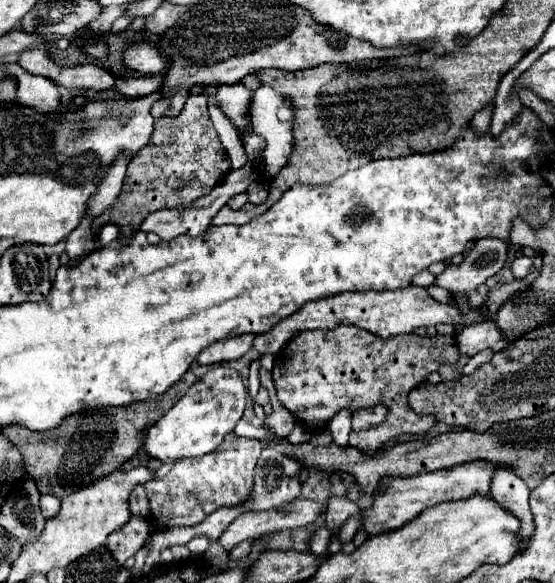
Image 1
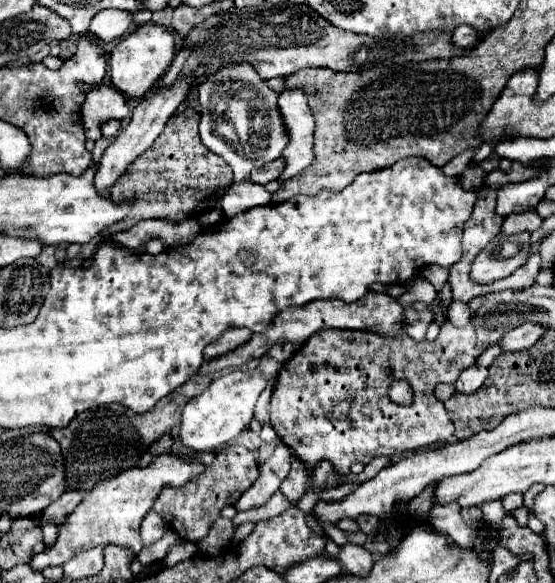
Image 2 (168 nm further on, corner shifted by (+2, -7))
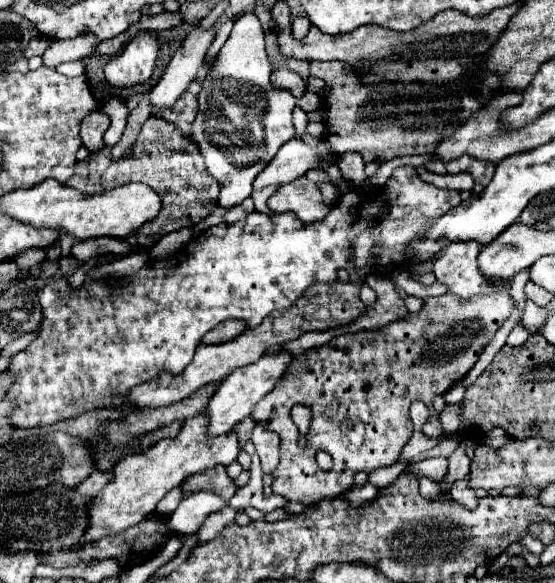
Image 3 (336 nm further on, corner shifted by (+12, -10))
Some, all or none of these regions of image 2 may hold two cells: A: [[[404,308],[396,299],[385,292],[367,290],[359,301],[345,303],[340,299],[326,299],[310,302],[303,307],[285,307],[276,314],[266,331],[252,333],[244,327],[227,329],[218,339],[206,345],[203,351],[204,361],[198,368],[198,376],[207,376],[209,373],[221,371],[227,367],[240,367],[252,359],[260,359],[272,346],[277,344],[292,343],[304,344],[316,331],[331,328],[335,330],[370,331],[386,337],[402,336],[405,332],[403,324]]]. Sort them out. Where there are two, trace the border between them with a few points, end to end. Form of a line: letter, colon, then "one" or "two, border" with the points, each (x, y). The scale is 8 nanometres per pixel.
A: two, border (253, 334), (235, 349), (228, 350), (211, 358), (204, 358)

